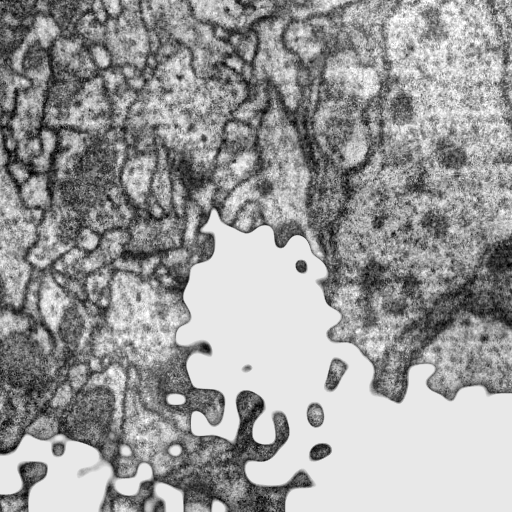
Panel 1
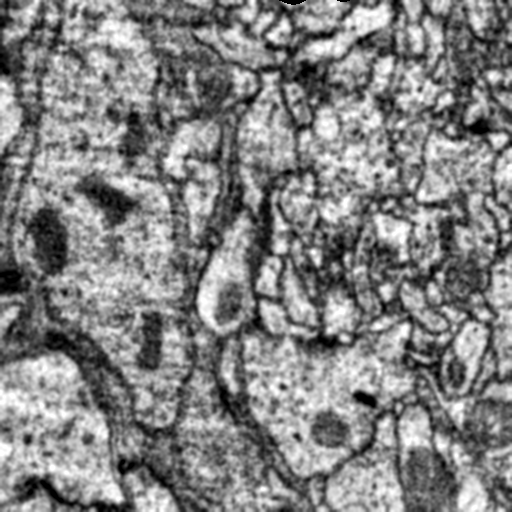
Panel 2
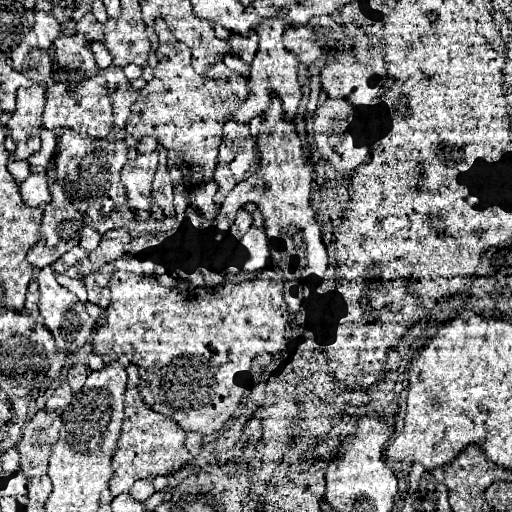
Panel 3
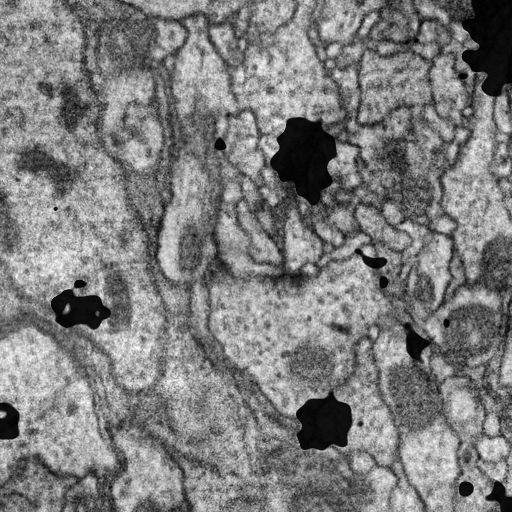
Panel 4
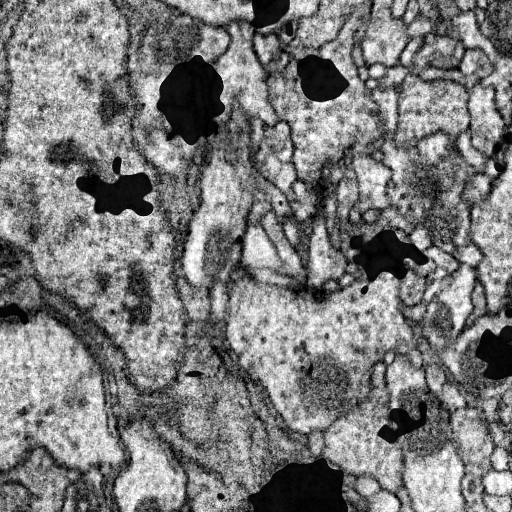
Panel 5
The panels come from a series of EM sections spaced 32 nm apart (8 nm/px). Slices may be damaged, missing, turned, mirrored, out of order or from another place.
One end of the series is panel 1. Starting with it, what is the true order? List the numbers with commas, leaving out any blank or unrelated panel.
1, 3, 5, 4, 2

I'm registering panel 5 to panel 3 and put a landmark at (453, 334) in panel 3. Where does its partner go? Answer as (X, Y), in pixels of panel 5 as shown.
(58, 334)

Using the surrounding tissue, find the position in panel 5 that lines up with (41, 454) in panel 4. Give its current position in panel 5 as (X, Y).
(47, 447)

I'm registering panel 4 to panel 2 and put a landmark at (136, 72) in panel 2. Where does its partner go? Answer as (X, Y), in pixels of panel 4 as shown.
(61, 41)

